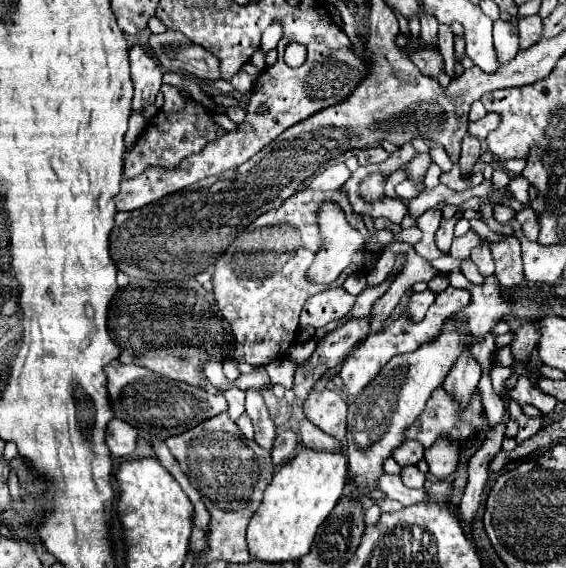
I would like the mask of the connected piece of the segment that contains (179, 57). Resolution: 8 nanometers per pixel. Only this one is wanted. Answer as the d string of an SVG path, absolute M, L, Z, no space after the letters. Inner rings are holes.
M168 29L166 33L150 37L152 51L166 71L192 73L200 79L220 79L218 59L202 45L188 41L180 31ZM188 49L188 51L186 51Z

